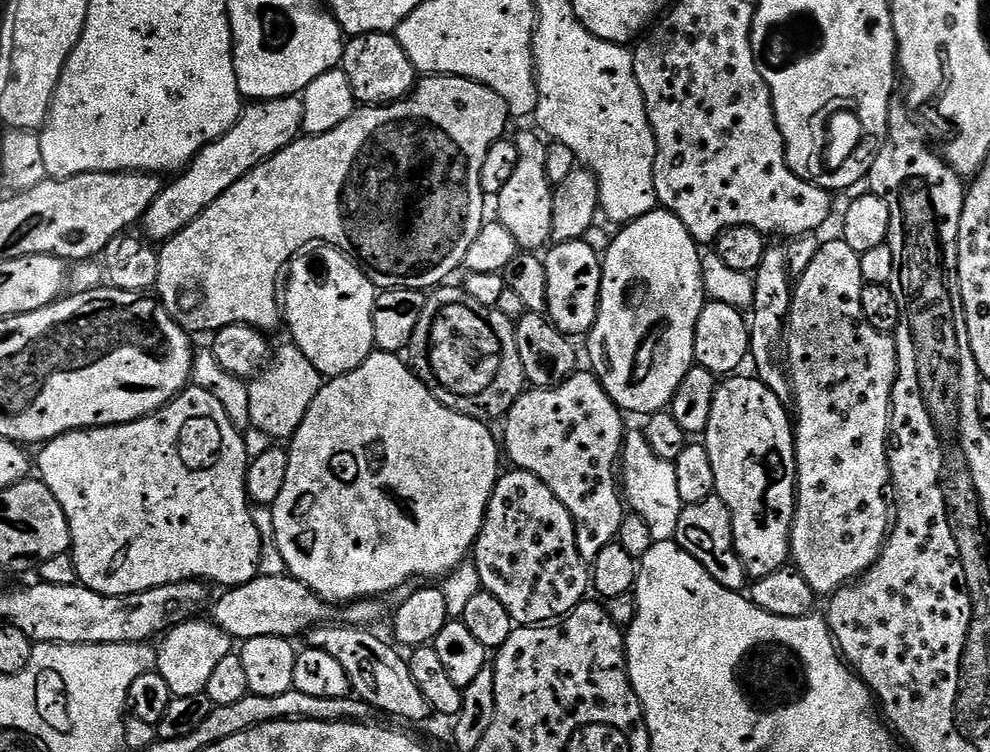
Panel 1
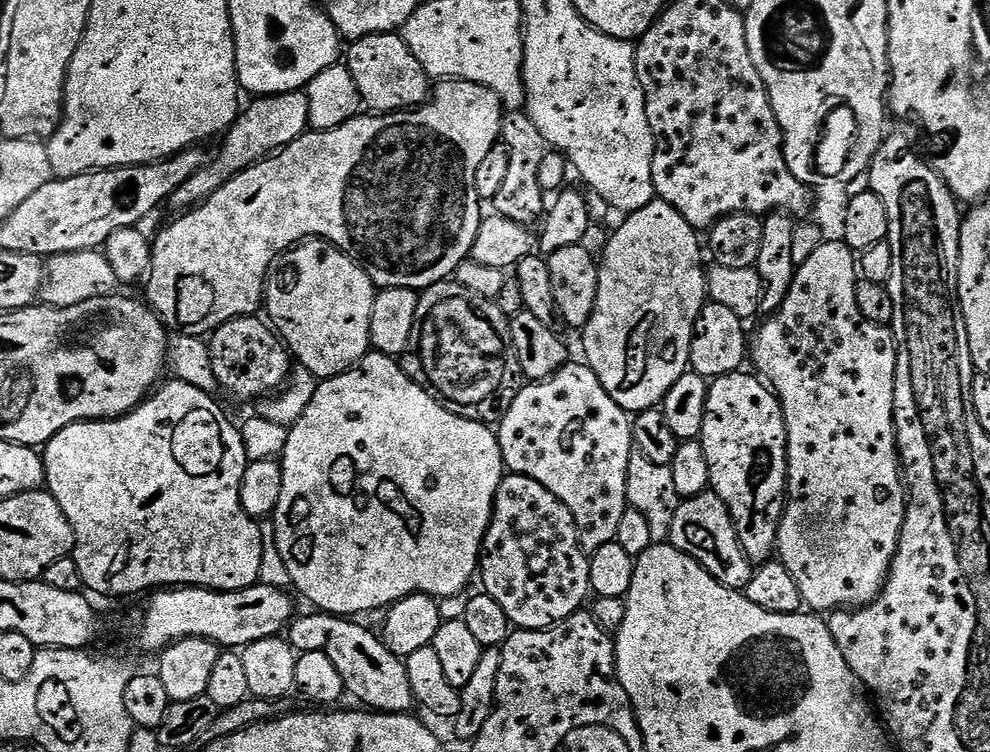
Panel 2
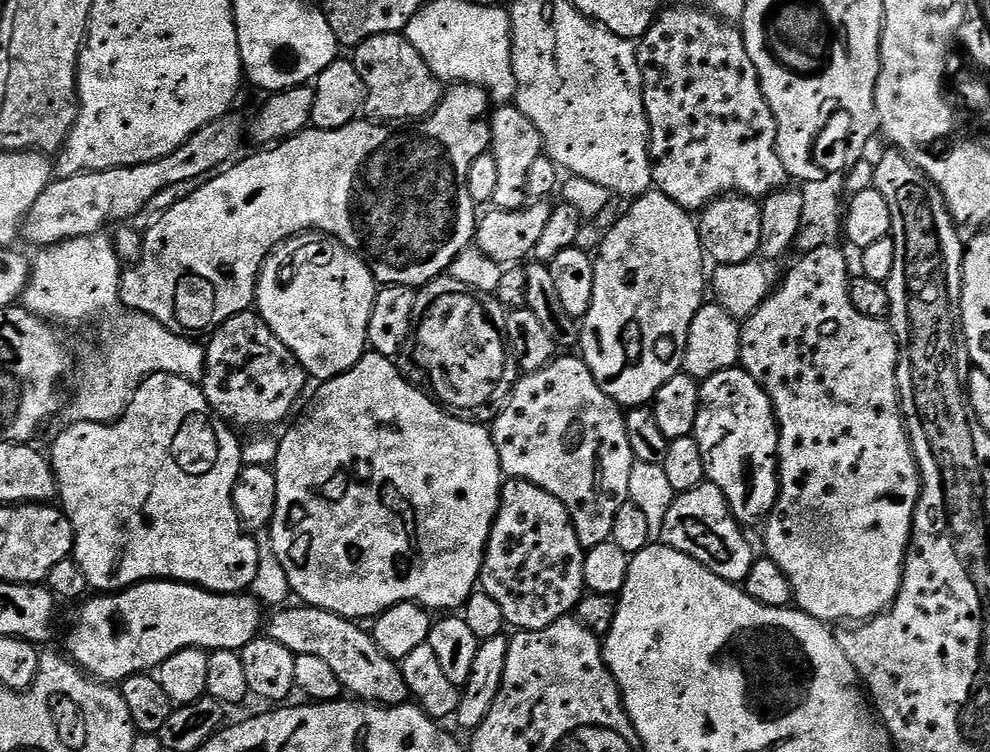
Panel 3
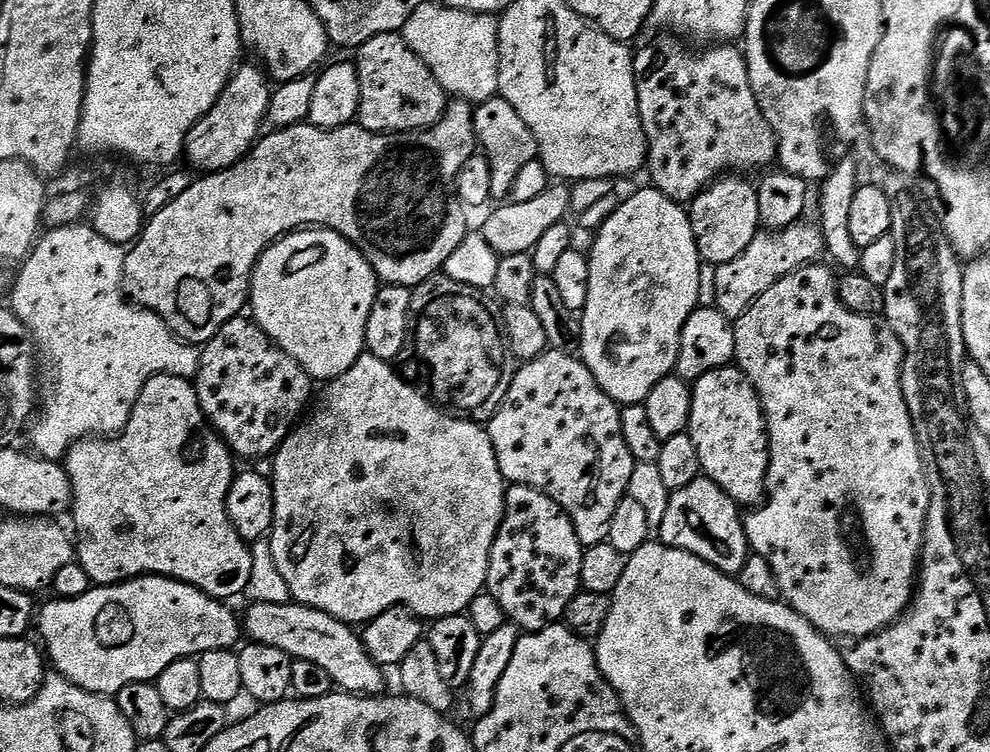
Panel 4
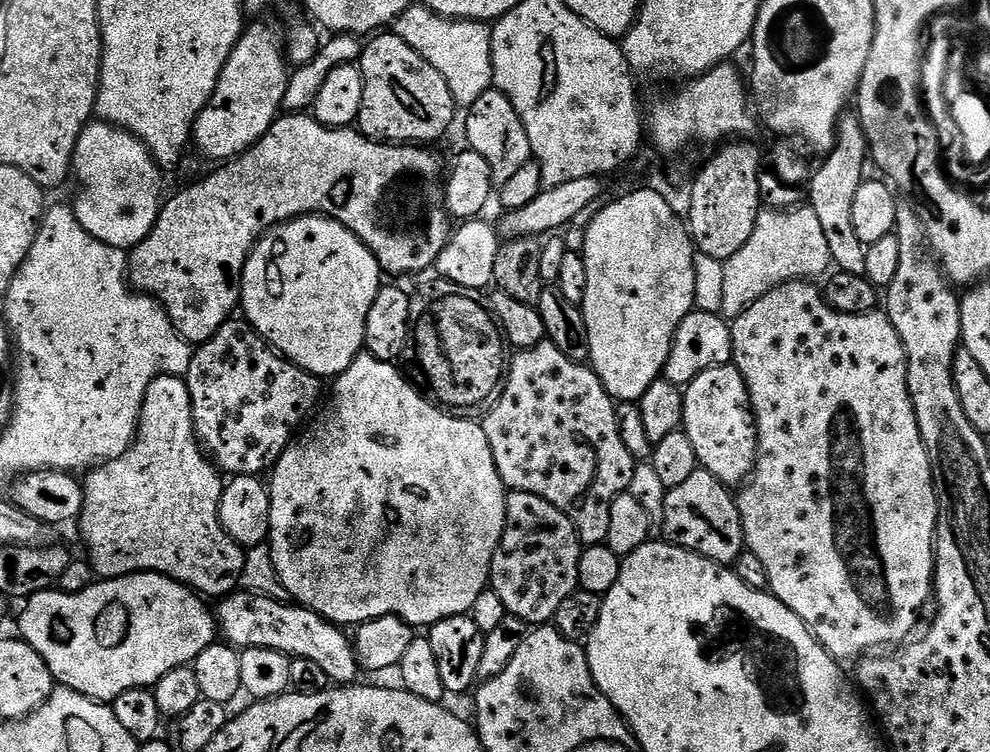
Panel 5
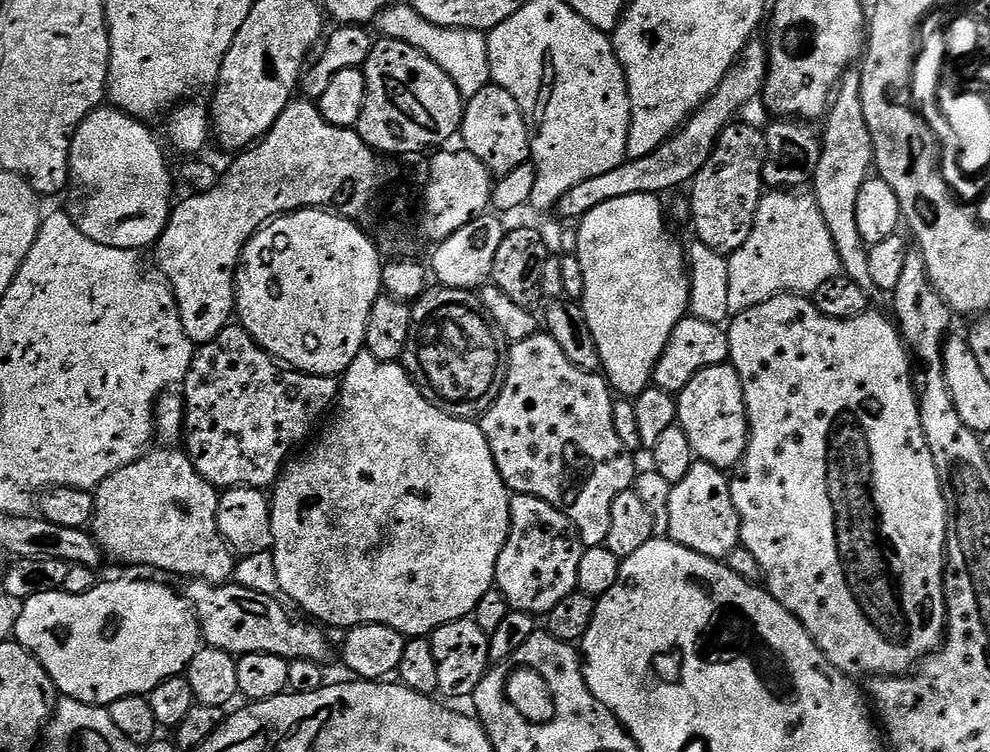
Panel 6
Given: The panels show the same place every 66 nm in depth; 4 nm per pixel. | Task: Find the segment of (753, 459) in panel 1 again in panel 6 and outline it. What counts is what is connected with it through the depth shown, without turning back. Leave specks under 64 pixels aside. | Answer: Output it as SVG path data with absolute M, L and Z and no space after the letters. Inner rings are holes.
M731 363L710 366L698 374L676 396L676 419L690 438L697 460L715 468L732 470L748 449L748 415L742 382Z

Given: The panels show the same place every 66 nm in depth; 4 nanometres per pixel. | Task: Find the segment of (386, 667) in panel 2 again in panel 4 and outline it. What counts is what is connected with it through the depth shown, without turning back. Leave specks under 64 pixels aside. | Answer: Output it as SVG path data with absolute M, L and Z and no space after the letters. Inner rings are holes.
M253 604L247 605L248 613L243 613L242 628L247 639L254 644L265 644L282 650L293 660L314 662L330 674L337 689L353 694L379 696L385 691L385 669L370 658L364 648L363 639L355 627L334 618L317 608L305 604Z

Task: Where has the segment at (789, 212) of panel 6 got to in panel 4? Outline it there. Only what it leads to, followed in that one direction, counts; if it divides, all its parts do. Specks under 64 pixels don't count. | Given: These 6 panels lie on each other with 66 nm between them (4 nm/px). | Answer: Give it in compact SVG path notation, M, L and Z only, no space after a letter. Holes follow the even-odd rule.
M815 223L792 224L783 232L761 230L754 242L750 242L750 246L746 246L746 250L738 254L738 258L734 258L734 262L715 265L714 307L727 320L735 322L759 296L766 294L766 290L774 286L774 282L786 278L786 274L804 268L807 264L817 263L824 255L824 235Z

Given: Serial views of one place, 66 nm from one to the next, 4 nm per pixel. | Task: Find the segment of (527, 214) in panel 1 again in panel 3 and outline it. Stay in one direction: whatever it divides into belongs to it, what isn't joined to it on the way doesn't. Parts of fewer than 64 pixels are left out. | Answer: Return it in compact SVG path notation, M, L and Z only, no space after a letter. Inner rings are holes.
M512 102L497 107L491 113L490 123L492 126L490 154L498 162L498 186L494 190L492 204L496 208L513 212L529 203L526 178L530 178L530 168L534 166L536 159L545 155L542 134L538 134L538 126L534 126L534 122L530 122L530 118Z

